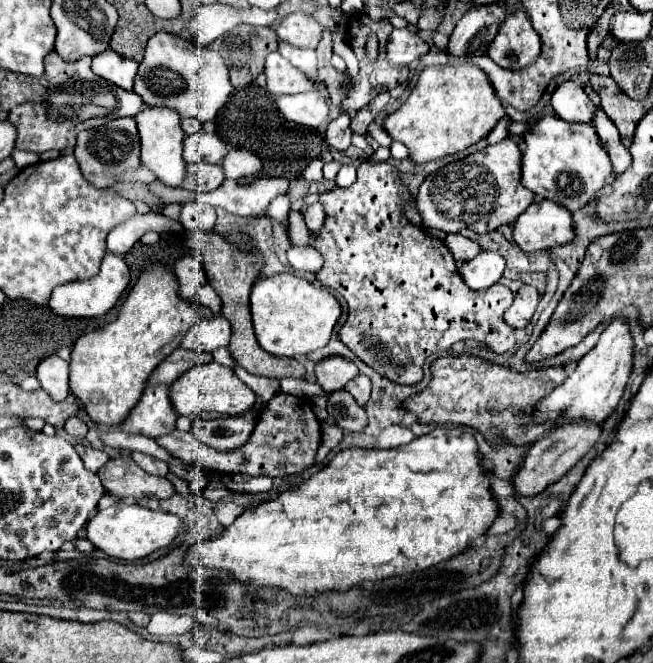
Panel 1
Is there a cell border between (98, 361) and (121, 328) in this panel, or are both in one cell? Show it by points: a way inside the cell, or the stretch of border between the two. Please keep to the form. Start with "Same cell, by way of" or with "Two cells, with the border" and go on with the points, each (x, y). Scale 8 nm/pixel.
Same cell, by way of (101, 349), (120, 337)

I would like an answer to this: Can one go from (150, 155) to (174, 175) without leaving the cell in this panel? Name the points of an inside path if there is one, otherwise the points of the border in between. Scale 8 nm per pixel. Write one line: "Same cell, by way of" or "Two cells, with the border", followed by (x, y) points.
Same cell, by way of (163, 160)

